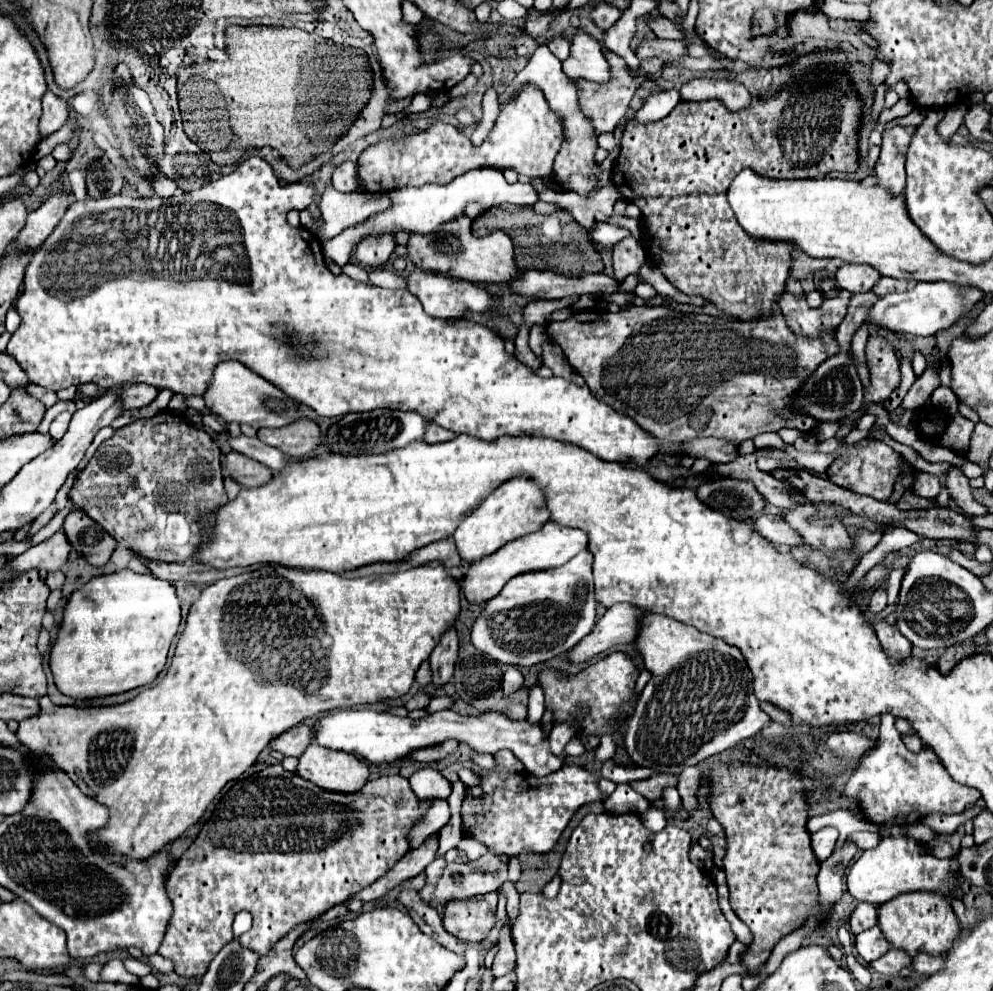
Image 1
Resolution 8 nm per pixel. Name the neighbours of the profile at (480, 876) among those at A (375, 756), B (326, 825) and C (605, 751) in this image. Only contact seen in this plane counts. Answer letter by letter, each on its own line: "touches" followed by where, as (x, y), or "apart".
A: apart
B: apart
C: apart

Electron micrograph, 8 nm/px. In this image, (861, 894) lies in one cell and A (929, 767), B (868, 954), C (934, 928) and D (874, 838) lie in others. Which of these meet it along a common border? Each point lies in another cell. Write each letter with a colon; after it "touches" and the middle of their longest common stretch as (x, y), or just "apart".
A: touches (892, 825)
B: apart
C: touches (916, 890)
D: touches (877, 844)

